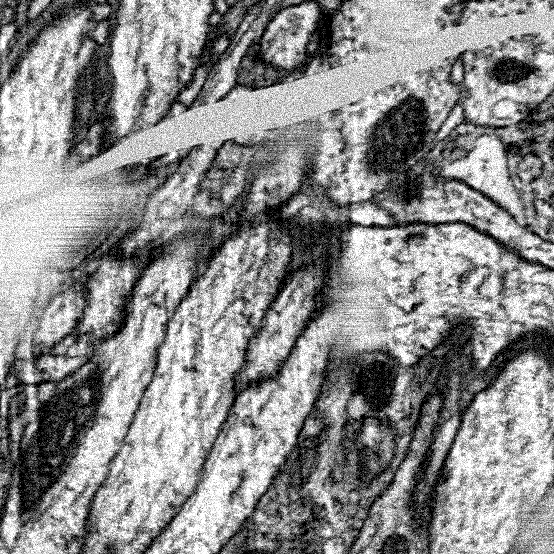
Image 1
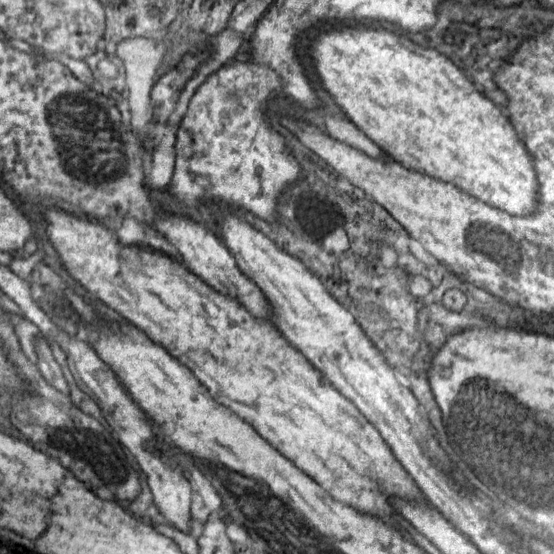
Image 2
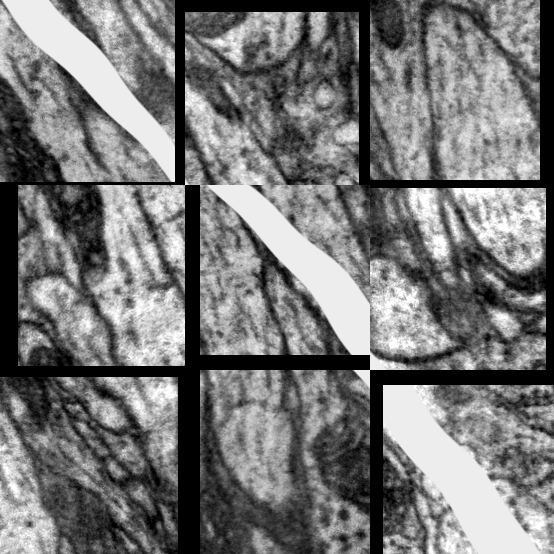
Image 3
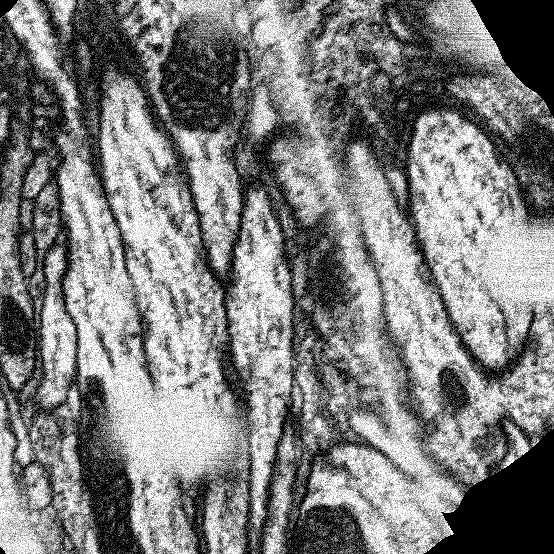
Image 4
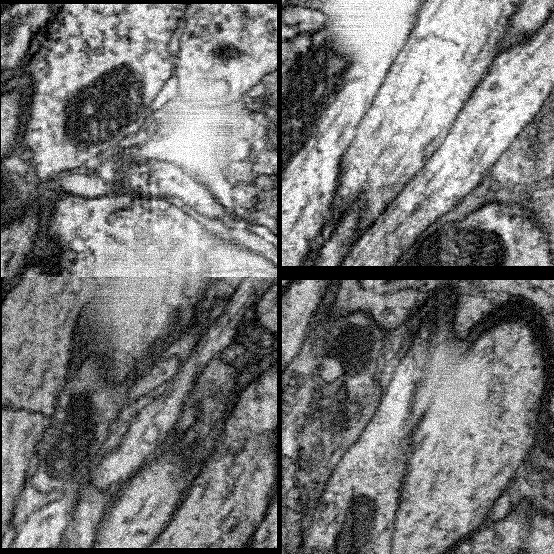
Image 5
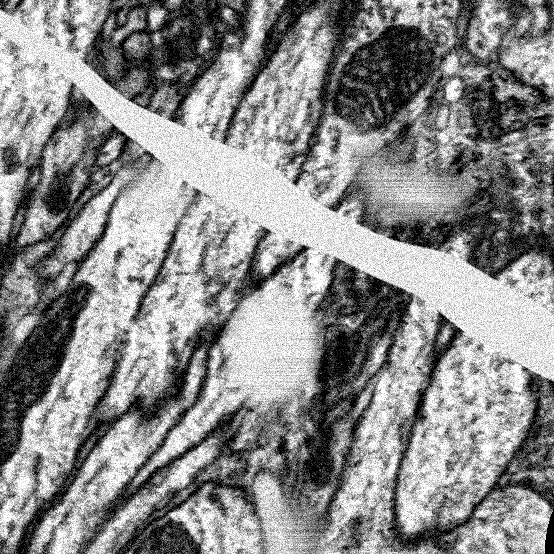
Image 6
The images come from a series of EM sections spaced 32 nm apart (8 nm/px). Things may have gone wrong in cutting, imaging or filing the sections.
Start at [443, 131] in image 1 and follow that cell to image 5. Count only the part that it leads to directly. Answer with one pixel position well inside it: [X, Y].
[171, 88]

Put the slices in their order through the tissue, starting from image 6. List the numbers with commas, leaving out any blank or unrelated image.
6, 4, 3, 2, 5, 1

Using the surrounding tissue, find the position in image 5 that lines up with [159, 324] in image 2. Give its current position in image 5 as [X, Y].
[211, 481]

